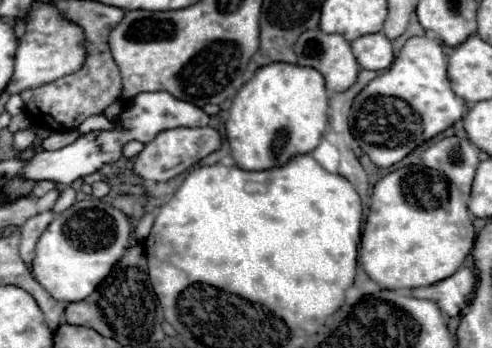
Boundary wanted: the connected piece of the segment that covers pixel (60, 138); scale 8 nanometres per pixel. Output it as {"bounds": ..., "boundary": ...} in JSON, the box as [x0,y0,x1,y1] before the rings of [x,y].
{"bounds":[43,129,81,149],"boundary":[[[73,129],[73,131],[55,131],[43,141],[43,149],[61,149],[61,147],[77,141],[79,137],[81,137],[81,133],[77,129]]]}

